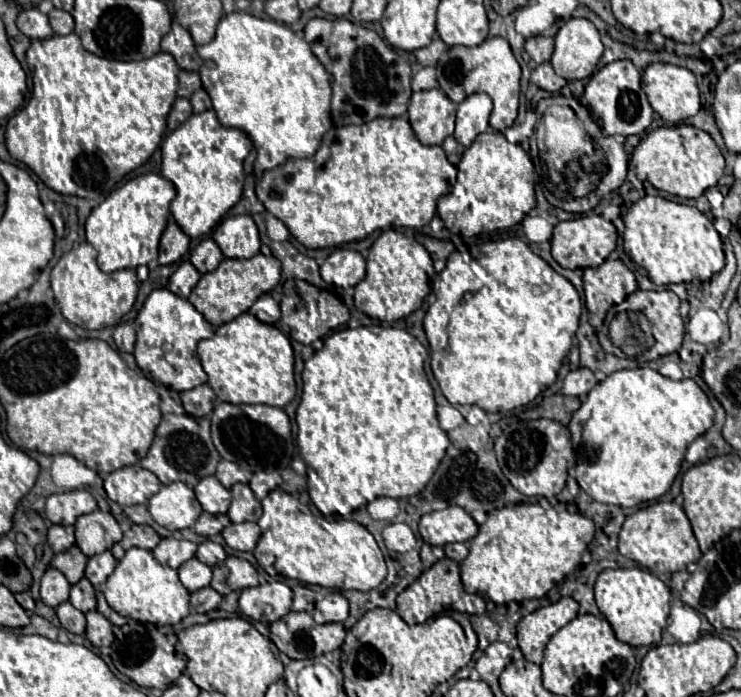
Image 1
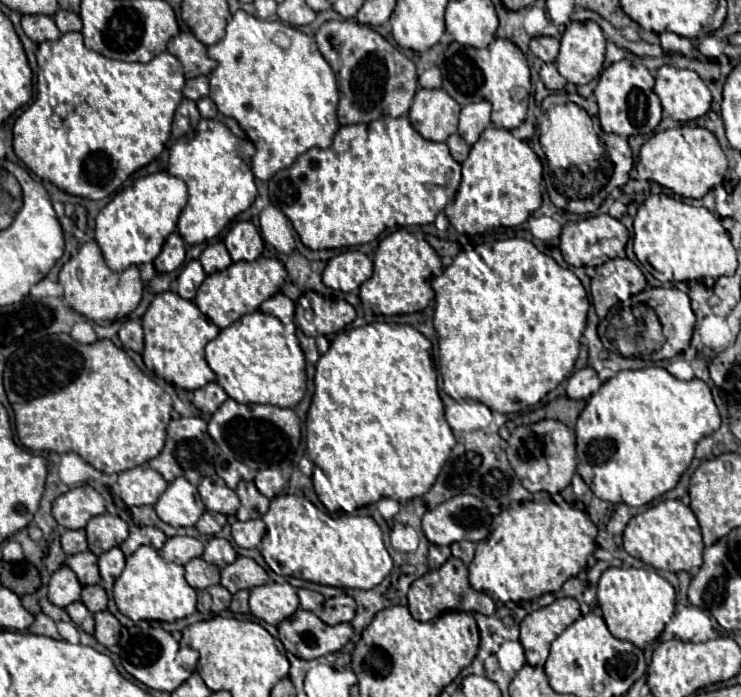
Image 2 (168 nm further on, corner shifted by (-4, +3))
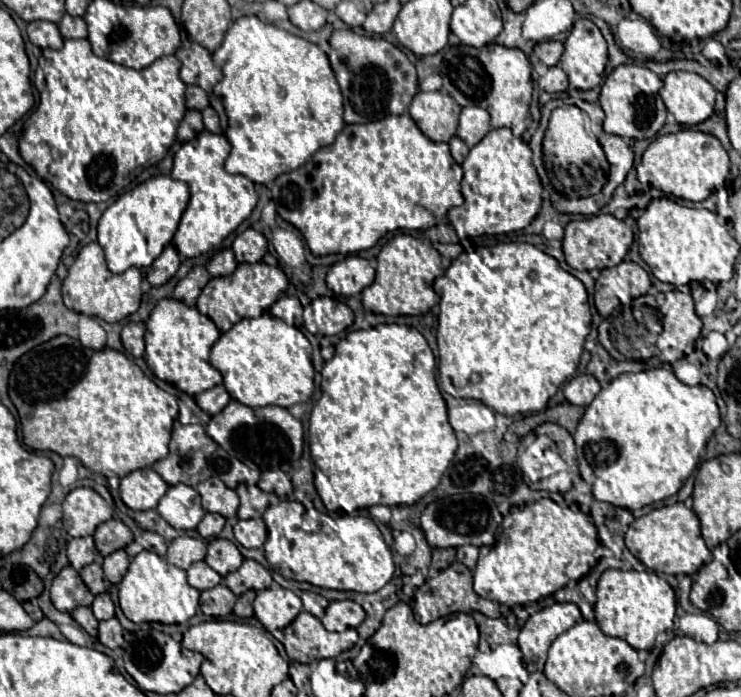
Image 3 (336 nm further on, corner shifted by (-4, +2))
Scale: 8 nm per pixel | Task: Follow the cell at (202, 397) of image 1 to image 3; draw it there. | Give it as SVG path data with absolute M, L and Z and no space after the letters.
M216 385L200 395L196 395L196 403L208 413L208 415L216 415L218 411L222 411L228 403L230 403L230 393L224 389L224 385Z

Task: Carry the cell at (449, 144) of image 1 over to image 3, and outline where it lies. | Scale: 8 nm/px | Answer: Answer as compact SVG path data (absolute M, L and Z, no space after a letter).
M452 137L450 139L450 153L452 153L452 157L454 157L454 161L458 163L458 165L462 165L462 161L466 159L466 155L468 155L468 147L466 147L466 143L460 139L460 137Z

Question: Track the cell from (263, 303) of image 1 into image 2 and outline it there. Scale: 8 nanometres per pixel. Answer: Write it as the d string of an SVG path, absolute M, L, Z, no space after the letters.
M278 292L278 294L270 296L268 300L264 300L260 304L260 310L264 314L276 316L284 326L288 326L288 328L292 326L292 320L294 320L294 302L288 296L284 296L282 292Z

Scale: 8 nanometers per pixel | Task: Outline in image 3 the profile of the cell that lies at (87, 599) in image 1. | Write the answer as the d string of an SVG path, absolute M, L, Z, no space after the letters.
M102 593L102 595L96 595L94 603L92 603L92 611L94 611L94 617L98 621L104 621L104 619L112 619L114 617L114 603L110 599L108 593Z

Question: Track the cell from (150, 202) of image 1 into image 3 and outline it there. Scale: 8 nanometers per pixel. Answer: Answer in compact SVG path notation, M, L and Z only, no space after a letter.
M170 175L152 177L124 193L104 211L98 223L98 243L104 249L108 269L112 273L124 273L130 267L150 267L162 249L172 241L188 201L188 185L172 179Z

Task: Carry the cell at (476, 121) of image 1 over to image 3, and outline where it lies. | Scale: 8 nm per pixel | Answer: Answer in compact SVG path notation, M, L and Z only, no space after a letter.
M464 107L460 113L458 137L468 145L474 147L482 141L482 137L490 131L490 115L482 107Z

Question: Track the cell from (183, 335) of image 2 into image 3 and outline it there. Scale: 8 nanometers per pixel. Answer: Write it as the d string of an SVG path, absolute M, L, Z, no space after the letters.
M160 299L156 307L152 309L148 321L145 322L145 358L158 379L176 385L180 391L188 395L198 395L222 383L222 375L208 363L210 349L218 341L218 337L220 337L220 331L216 329L216 325L206 315L202 315L196 307L186 307L184 303L178 303L176 299Z

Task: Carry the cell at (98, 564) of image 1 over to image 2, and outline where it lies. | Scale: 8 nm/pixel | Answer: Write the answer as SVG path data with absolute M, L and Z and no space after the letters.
M112 548L104 554L98 556L98 568L100 568L100 578L102 584L112 586L114 580L122 574L124 570L124 554L120 548Z

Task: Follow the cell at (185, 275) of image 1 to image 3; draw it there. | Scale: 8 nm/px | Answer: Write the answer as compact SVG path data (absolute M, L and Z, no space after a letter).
M196 265L182 281L178 281L178 285L174 289L174 299L182 301L188 307L194 307L196 299L202 293L202 289L208 283L208 279L210 279L208 271L202 265Z

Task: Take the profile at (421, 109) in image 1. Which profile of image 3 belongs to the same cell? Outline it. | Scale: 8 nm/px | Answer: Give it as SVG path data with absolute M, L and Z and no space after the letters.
M418 91L414 101L410 103L408 113L428 139L446 143L456 135L460 109L462 107L442 91Z

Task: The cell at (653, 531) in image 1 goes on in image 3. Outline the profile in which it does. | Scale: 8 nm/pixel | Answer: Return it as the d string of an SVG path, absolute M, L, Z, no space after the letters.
M684 503L654 509L652 513L636 519L626 531L626 547L648 569L668 575L694 575L702 565L712 561L712 553L700 535L700 521Z

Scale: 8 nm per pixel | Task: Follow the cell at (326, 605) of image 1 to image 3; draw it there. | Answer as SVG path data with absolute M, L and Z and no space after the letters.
M332 601L326 609L322 623L328 631L346 631L346 629L358 627L364 621L364 617L366 617L366 613L358 603L354 603L354 601Z

